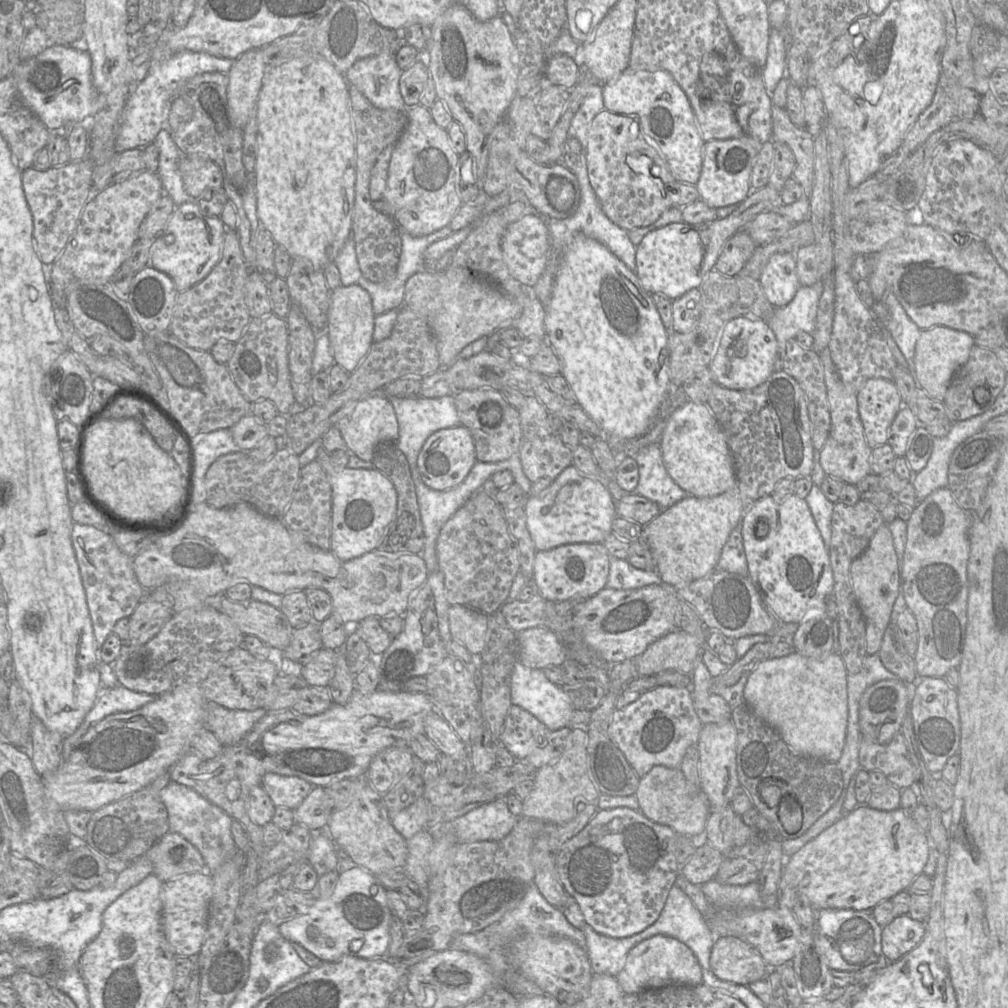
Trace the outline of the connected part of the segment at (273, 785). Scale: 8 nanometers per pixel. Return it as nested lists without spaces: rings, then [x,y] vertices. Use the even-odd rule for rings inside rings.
[[[271,772],[263,776],[261,786],[275,807],[283,807],[293,811],[298,808],[314,787],[302,778]]]

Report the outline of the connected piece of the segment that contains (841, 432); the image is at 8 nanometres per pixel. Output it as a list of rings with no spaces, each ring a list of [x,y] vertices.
[[[828,347],[819,353],[819,358],[824,370],[824,380],[831,416],[830,433],[819,452],[819,461],[826,475],[855,486],[865,476],[872,473],[869,463],[872,448],[866,441],[863,424],[859,416],[857,403],[858,392],[854,392],[844,385],[832,361]]]

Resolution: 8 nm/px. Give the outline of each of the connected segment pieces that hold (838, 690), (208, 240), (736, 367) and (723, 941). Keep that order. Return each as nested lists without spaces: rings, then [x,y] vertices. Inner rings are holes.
[[[794,652],[760,662],[749,674],[743,697],[754,713],[773,727],[795,752],[818,760],[836,763],[842,754],[848,723],[847,670],[840,654],[811,658]]]
[[[195,200],[176,206],[163,230],[155,238],[150,251],[150,264],[167,274],[178,293],[201,282],[221,257],[227,227],[220,217],[205,216]]]
[[[741,316],[725,324],[708,368],[717,384],[728,389],[750,390],[770,377],[777,357],[777,340],[767,321]]]
[[[728,935],[716,936],[709,963],[719,979],[746,986],[766,978],[771,970],[753,946]]]

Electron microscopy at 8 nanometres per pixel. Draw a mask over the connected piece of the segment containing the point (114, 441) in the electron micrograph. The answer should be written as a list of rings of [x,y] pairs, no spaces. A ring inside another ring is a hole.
[[[113,416],[99,419],[87,431],[83,470],[92,493],[117,514],[132,520],[164,521],[171,517],[182,495],[185,480],[172,456],[157,445],[139,421]]]

